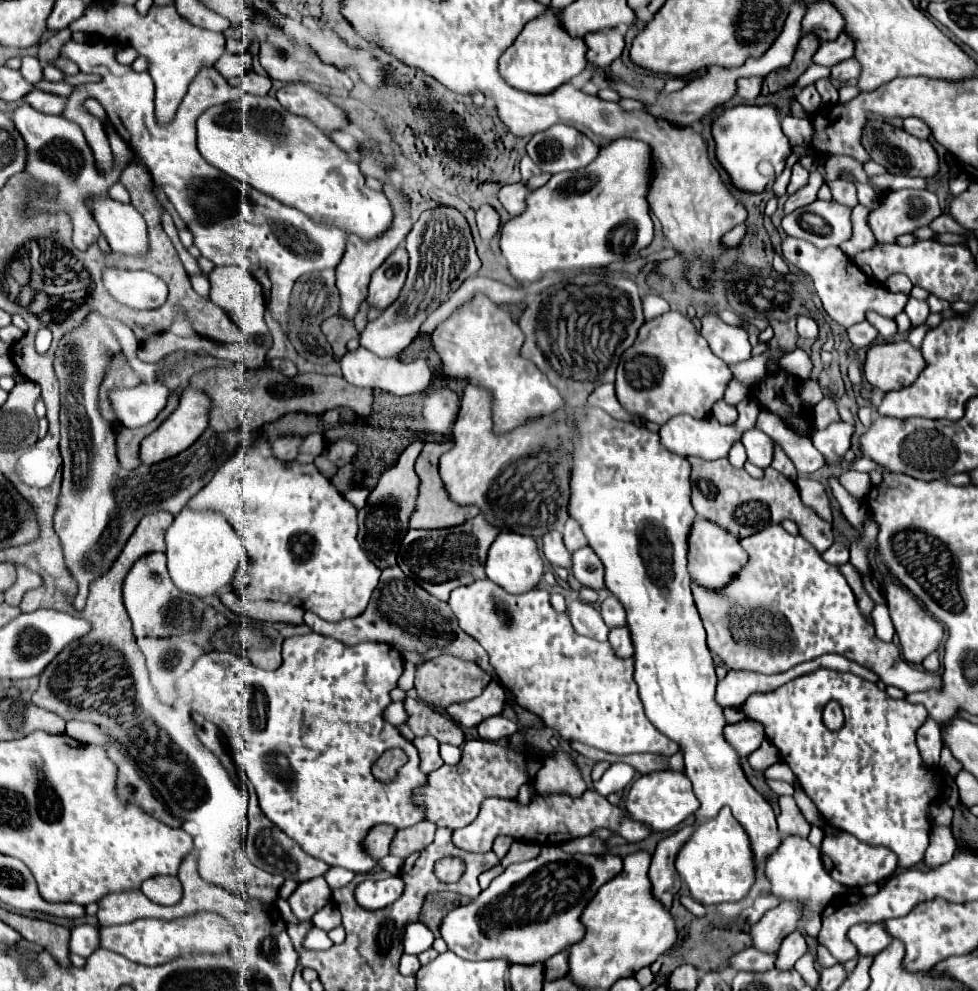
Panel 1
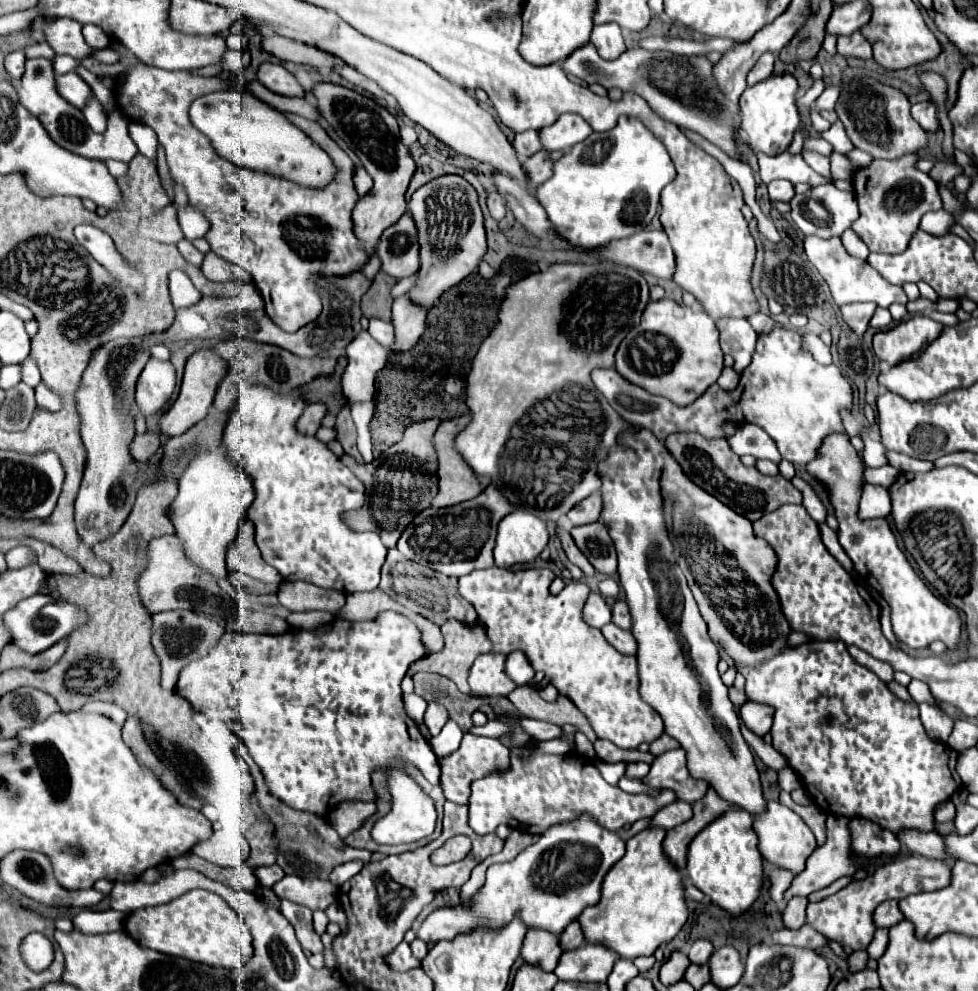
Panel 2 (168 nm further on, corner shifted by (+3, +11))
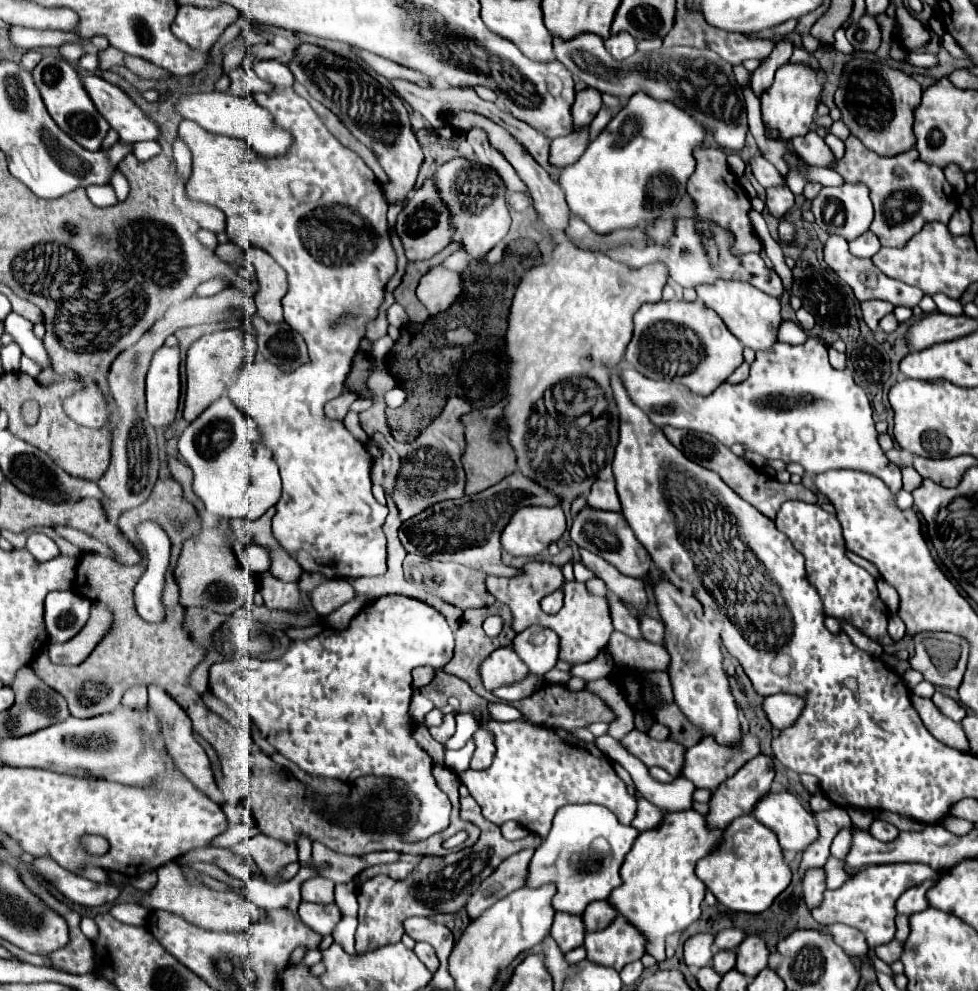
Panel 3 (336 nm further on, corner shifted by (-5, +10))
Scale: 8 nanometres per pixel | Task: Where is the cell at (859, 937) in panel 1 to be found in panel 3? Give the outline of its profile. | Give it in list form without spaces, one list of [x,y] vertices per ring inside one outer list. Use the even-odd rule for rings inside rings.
[[[938,877],[930,879],[930,881],[924,881],[916,887],[912,887],[910,891],[906,891],[898,903],[896,903],[896,909],[898,913],[906,913],[906,915],[912,915],[912,913],[918,913],[918,911],[924,911],[926,907],[930,907],[928,899],[926,899],[926,891],[934,887],[934,883],[938,881]]]

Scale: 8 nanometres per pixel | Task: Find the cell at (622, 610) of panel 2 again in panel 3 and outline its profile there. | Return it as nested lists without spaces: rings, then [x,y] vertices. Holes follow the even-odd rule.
[[[640,615],[640,625],[642,625],[644,639],[648,639],[650,643],[656,643],[656,645],[664,645],[664,625],[662,625],[662,621],[656,621],[648,615]]]

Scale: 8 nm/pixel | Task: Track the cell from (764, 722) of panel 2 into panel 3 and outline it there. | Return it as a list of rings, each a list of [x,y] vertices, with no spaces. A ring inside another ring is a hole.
[[[778,693],[778,695],[766,697],[762,707],[764,707],[764,713],[768,715],[774,729],[786,729],[792,723],[796,723],[796,719],[804,711],[804,705],[806,705],[804,699],[798,695]]]

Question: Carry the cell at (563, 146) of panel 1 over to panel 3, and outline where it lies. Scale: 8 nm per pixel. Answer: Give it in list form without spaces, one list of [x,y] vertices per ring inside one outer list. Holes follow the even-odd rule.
[[[586,87],[576,93],[576,101],[572,105],[574,115],[574,127],[584,127],[586,123],[592,123],[596,113],[602,109],[602,97],[600,91],[594,87]]]

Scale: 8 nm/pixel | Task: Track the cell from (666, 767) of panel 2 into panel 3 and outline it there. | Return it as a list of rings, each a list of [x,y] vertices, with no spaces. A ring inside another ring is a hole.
[[[742,733],[742,741],[738,747],[726,747],[726,745],[718,745],[714,741],[712,735],[704,737],[698,745],[690,747],[686,751],[686,761],[684,761],[684,769],[682,775],[686,779],[690,779],[696,787],[706,787],[706,789],[716,789],[722,781],[726,781],[728,777],[732,777],[750,757],[760,753],[760,739],[752,733]]]

